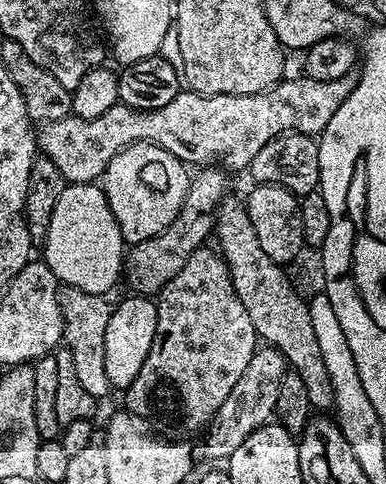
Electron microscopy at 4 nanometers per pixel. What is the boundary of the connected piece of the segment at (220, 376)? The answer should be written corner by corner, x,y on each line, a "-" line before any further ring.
197,249
157,294
158,318
152,351
148,351
144,367
140,367
140,375
124,390
130,416
139,422
147,421
155,434
166,439
201,434
220,403
236,387
240,375
244,375
244,367
248,367
260,345
252,318
244,311
240,295
236,295
230,266
221,252
211,249

